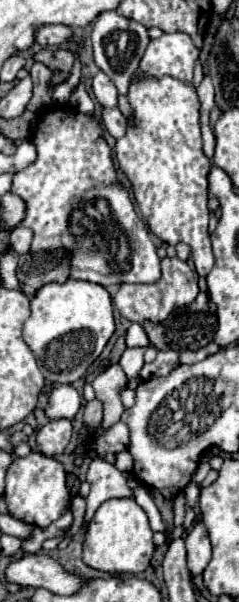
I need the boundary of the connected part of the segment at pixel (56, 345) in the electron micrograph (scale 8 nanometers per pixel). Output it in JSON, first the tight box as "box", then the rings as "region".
{"box":[22,280,114,384],"region":[[[68,280],[64,284],[52,282],[42,286],[36,296],[32,298],[32,314],[24,322],[22,338],[36,356],[38,368],[44,374],[48,382],[54,384],[72,384],[78,378],[84,376],[88,366],[100,356],[106,342],[110,340],[114,332],[114,318],[112,318],[112,298],[110,294],[100,286],[92,282],[80,282],[80,280]]]}

